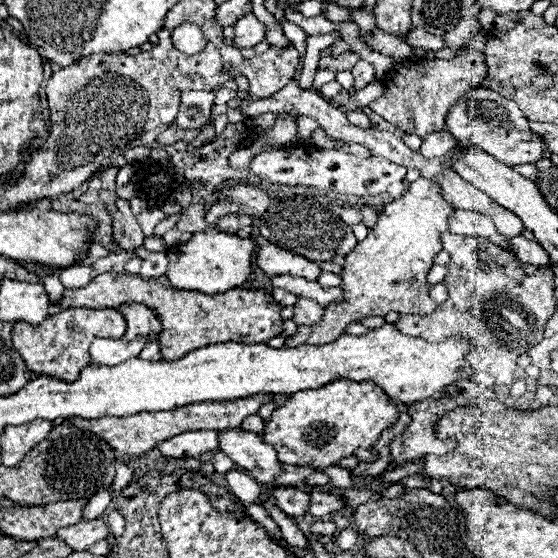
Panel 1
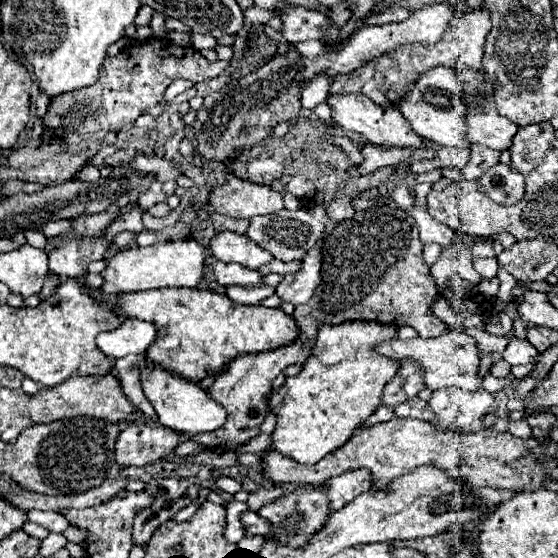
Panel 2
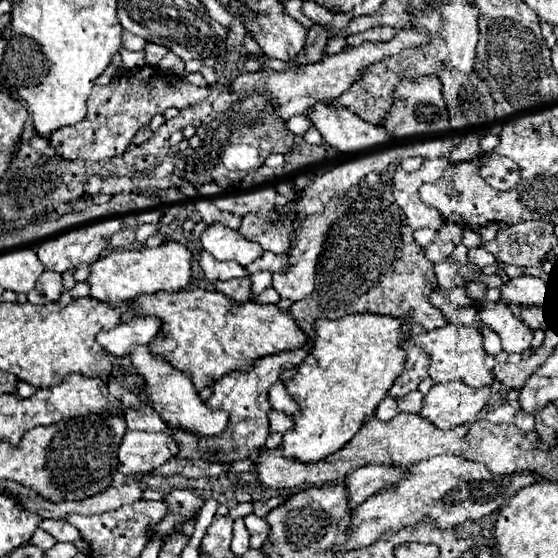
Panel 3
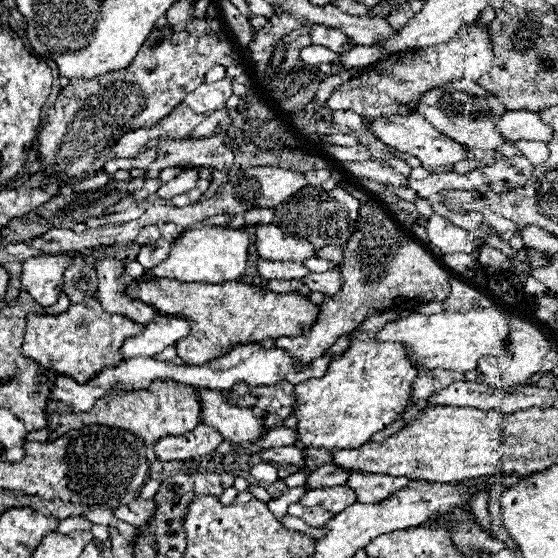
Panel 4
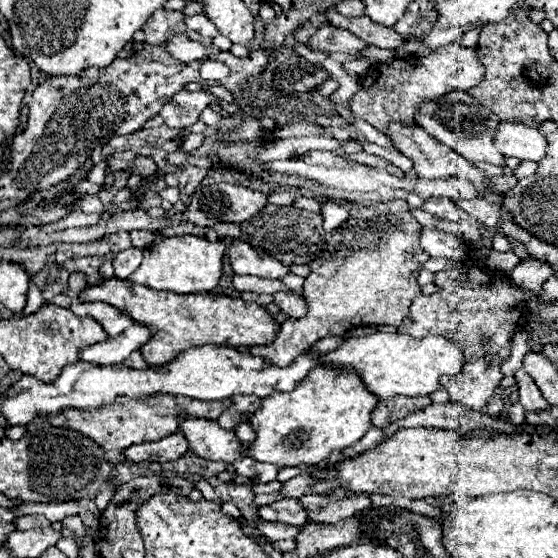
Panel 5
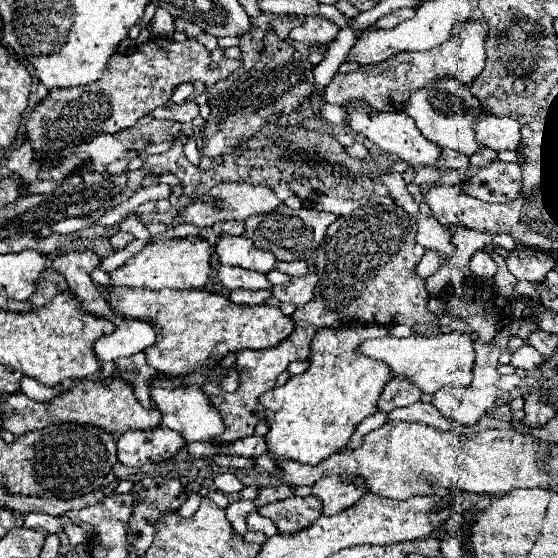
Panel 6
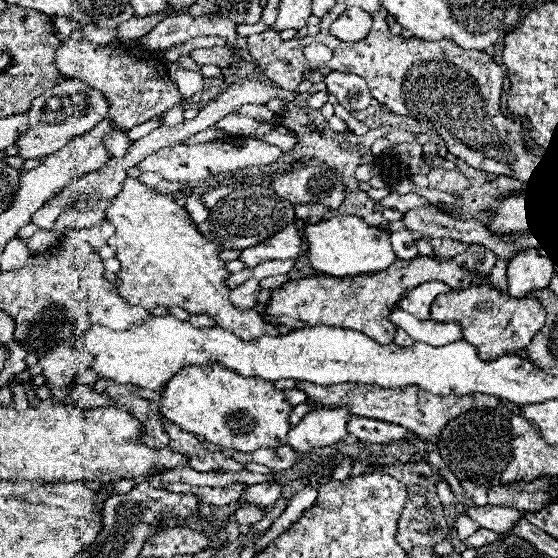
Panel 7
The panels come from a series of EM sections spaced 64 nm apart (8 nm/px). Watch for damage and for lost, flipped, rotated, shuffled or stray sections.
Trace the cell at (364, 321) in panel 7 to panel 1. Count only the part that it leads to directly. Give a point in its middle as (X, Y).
(191, 320)

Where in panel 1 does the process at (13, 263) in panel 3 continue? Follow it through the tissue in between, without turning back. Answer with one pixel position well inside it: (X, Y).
(17, 302)

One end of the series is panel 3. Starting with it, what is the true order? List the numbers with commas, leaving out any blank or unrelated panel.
3, 2, 6, 4, 5, 7, 1

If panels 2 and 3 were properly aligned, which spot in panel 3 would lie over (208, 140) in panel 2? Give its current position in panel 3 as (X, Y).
(203, 165)

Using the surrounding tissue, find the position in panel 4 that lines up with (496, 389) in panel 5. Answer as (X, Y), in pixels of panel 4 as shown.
(538, 360)

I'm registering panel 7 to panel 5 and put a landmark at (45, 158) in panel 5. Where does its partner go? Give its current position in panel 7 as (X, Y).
(488, 137)

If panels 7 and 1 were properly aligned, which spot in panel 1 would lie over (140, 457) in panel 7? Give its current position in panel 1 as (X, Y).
(421, 463)

